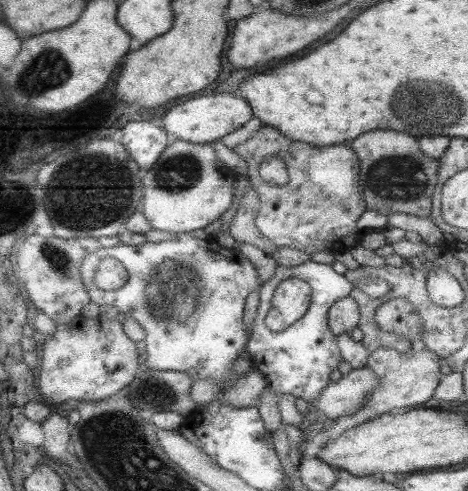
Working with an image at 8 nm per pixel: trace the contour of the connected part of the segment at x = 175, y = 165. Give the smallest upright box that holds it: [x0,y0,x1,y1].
[142,139,237,234]

